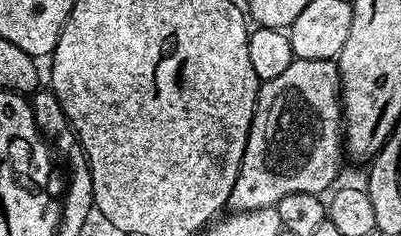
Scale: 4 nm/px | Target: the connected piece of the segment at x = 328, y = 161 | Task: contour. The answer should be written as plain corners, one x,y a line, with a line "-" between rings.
294,58
280,76
275,76
275,80
264,83
258,89
257,107
247,136
247,148
243,152
243,164
235,180
235,188
231,188
228,204
230,211
276,206
279,200
283,200
283,196
291,196
295,192
321,196
338,181
337,173
341,170
341,158
343,159
340,93
341,75
337,73
336,61
306,58

